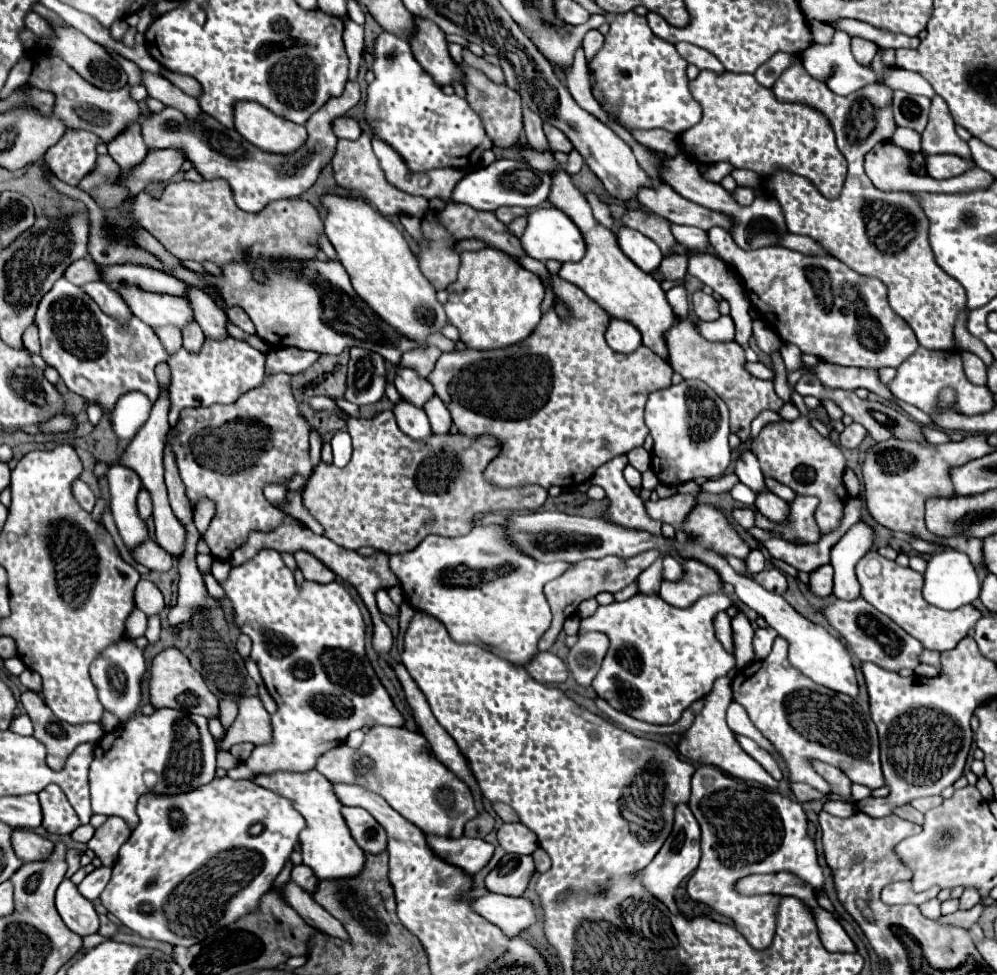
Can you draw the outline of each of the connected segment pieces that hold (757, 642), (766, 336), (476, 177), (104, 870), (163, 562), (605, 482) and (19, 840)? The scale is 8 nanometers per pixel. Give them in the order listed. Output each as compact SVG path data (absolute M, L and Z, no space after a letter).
M764 627L764 629L756 629L753 638L754 659L765 659L771 652L774 639L776 639L776 631L772 627Z
M754 319L754 323L752 323L752 335L754 335L754 339L756 339L760 351L764 351L764 353L770 355L770 357L772 357L774 353L778 353L780 347L782 347L780 337L776 337L776 333L774 333L772 329L768 329L766 323L762 323L762 321L758 321L758 319Z
M496 159L488 167L480 167L464 175L464 179L460 179L460 183L456 183L456 187L452 189L452 201L466 203L474 209L484 209L484 211L494 211L502 205L518 205L518 207L534 209L548 199L550 187L552 187L552 177L548 173L540 173L532 169L526 161Z
M102 865L102 867L96 867L92 873L88 873L84 881L78 885L78 889L86 899L94 901L96 897L100 897L108 881L110 881L110 867Z
M152 539L144 541L136 553L136 563L140 563L142 567L150 569L150 571L170 571L172 569L172 555L164 549L160 549L160 545L156 545Z
M614 457L612 461L604 463L590 479L590 483L600 485L606 491L606 497L610 499L610 507L602 513L602 519L626 529L648 531L652 535L658 535L662 523L648 519L648 515L644 513L642 499L634 493L634 489L626 483L622 475L626 463L626 457Z
M14 829L12 847L24 863L48 861L48 857L54 853L54 843L52 841L48 841L46 837L36 835L34 831L28 831L28 829Z

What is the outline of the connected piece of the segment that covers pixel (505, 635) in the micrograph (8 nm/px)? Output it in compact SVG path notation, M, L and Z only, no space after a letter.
M478 525L464 537L428 535L416 549L390 555L388 563L412 609L434 615L454 641L484 645L520 667L536 657L538 641L550 627L544 583L568 569L568 563L540 563L524 555L500 525Z

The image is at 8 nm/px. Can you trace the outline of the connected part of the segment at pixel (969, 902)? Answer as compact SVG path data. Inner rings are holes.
M964 889L960 897L960 909L970 909L978 901L980 901L980 893L976 893L976 889Z

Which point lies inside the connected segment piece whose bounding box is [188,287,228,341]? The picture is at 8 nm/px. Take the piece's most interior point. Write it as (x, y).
(209, 316)

